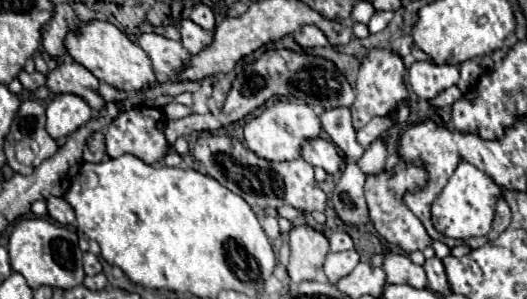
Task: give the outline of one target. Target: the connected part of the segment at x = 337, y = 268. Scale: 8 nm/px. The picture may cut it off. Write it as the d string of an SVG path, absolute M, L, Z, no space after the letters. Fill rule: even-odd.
M355 249L341 251L341 253L329 251L325 259L325 275L331 283L337 283L341 277L349 275L357 263L359 263L359 255Z

